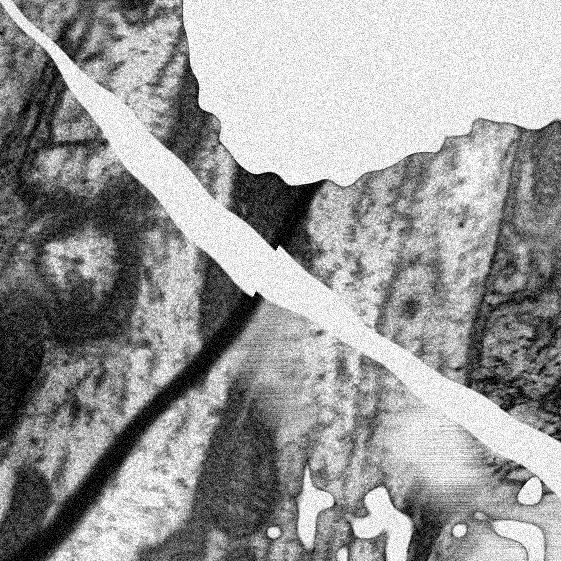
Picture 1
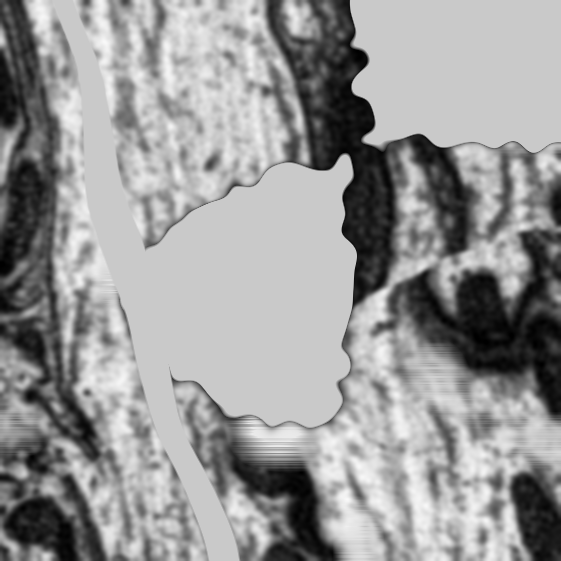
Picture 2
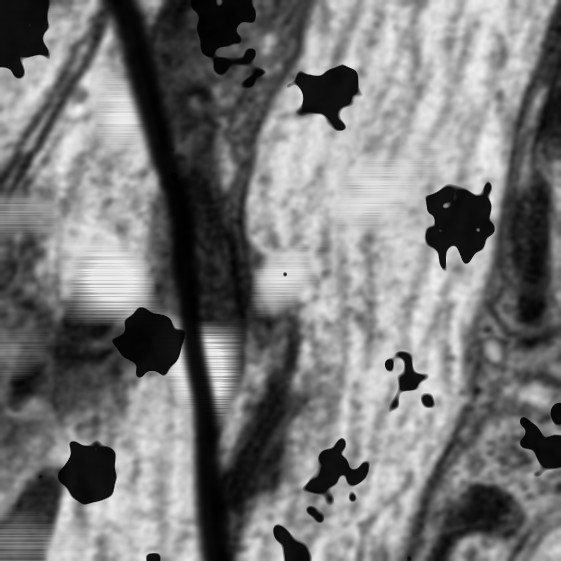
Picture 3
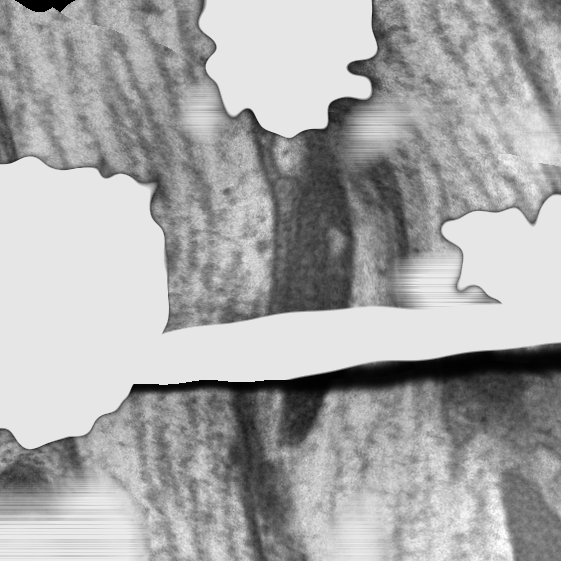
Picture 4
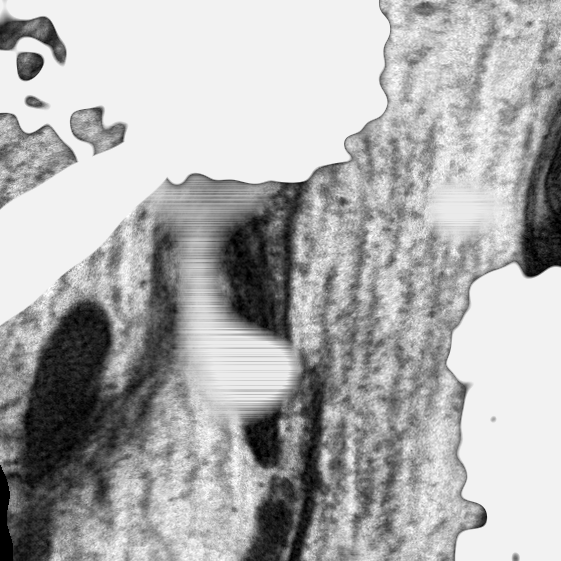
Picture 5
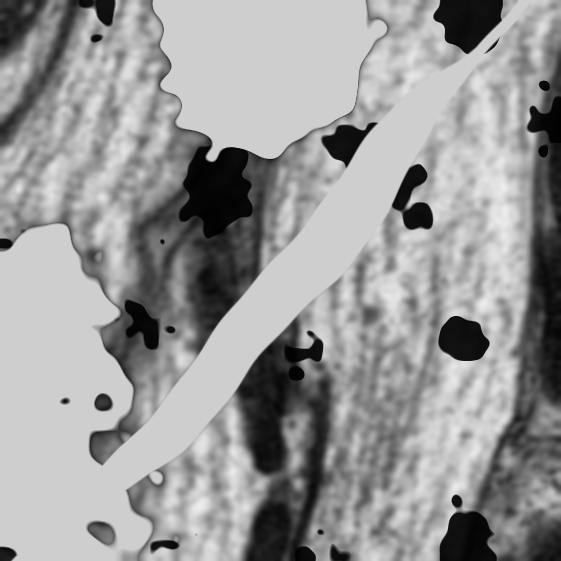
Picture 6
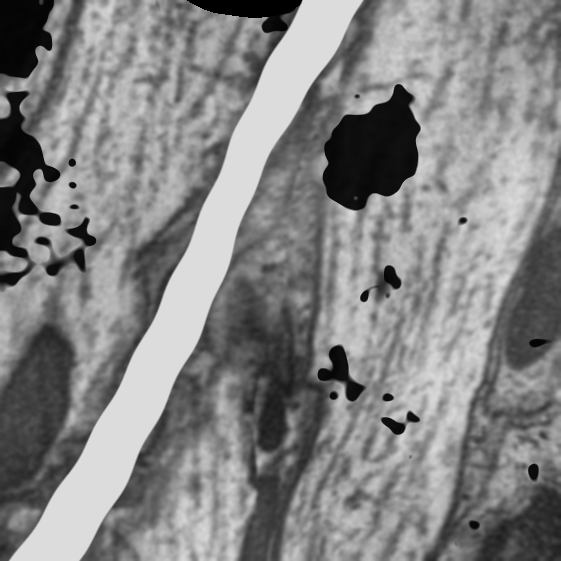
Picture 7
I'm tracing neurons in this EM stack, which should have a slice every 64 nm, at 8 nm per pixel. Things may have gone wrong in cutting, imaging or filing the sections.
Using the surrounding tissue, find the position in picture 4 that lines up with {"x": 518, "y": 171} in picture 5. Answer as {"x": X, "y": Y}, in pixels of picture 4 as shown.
{"x": 25, "y": 146}

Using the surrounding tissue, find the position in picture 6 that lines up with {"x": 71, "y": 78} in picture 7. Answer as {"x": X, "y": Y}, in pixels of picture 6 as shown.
{"x": 74, "y": 60}

